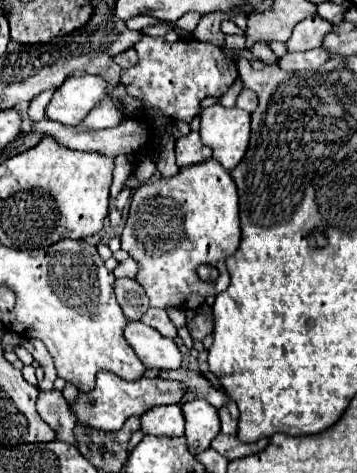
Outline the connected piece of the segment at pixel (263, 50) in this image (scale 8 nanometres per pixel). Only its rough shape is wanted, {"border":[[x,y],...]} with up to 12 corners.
{"border":[[266,42],[248,48],[258,60],[274,64],[278,56]]}

